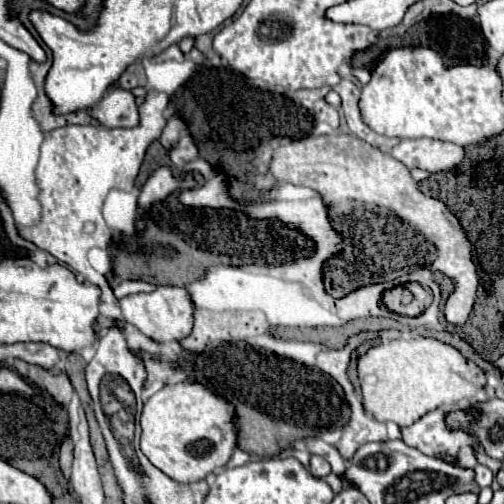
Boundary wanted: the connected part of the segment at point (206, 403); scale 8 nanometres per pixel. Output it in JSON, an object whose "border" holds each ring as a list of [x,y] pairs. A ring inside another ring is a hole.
{"border":[[[184,381],[162,387],[144,403],[140,425],[140,449],[144,455],[152,461],[152,465],[180,483],[206,479],[216,469],[222,469],[238,447],[234,405],[202,383]]]}

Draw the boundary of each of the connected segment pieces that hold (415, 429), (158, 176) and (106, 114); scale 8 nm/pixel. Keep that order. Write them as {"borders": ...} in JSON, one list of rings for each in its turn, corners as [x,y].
{"borders":[[[[434,409],[412,427],[402,427],[402,439],[430,457],[450,457],[462,467],[476,467],[478,439],[466,429],[450,429],[444,421],[450,409]]],[[[166,165],[158,167],[140,189],[138,207],[136,207],[136,221],[138,221],[138,217],[146,217],[146,211],[150,209],[150,205],[154,205],[154,201],[162,201],[162,197],[168,197],[170,193],[174,193],[178,189],[188,189],[188,187],[195,185],[196,179],[192,173],[174,175],[174,171],[170,167],[166,167]]],[[[126,89],[110,91],[102,101],[98,101],[90,109],[90,115],[110,129],[134,127],[140,121],[136,97]]]]}

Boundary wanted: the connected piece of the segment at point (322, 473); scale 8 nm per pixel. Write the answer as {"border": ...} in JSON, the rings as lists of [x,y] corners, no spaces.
{"border":[[[312,455],[312,461],[310,461],[310,473],[314,477],[326,477],[330,473],[330,463],[320,457],[320,455]]]}

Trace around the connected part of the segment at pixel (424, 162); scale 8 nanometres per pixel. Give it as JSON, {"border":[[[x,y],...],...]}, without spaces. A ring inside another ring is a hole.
{"border":[[[404,139],[392,149],[392,157],[404,165],[420,167],[432,173],[460,165],[464,155],[464,147],[434,139]]]}

